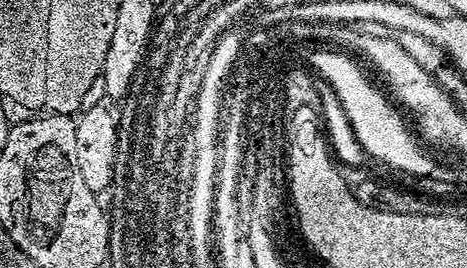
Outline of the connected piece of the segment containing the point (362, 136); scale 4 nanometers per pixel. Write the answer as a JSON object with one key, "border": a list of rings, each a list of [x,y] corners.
{"border":[[[332,48],[326,53],[322,51],[306,51],[308,61],[320,69],[327,76],[330,86],[336,91],[337,97],[344,107],[344,111],[350,120],[350,126],[354,129],[354,134],[362,149],[371,158],[383,161],[386,165],[391,165],[394,169],[399,169],[402,173],[415,173],[419,179],[426,179],[433,170],[437,160],[422,150],[423,142],[412,132],[408,126],[402,122],[403,114],[392,104],[391,98],[381,93],[368,78],[362,74],[362,69],[353,61],[353,56],[340,49]]]}

